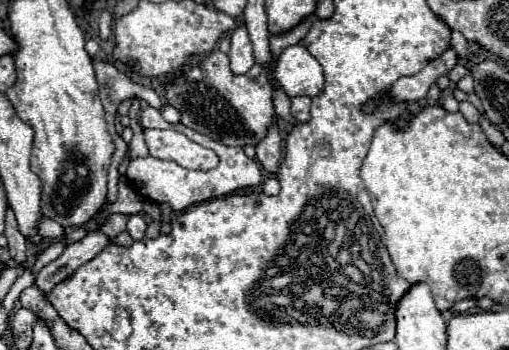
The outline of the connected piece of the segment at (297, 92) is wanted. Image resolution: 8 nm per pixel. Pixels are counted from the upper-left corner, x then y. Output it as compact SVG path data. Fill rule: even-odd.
M300 44L288 46L276 58L274 76L282 90L292 96L316 96L324 86L322 66L318 60Z

